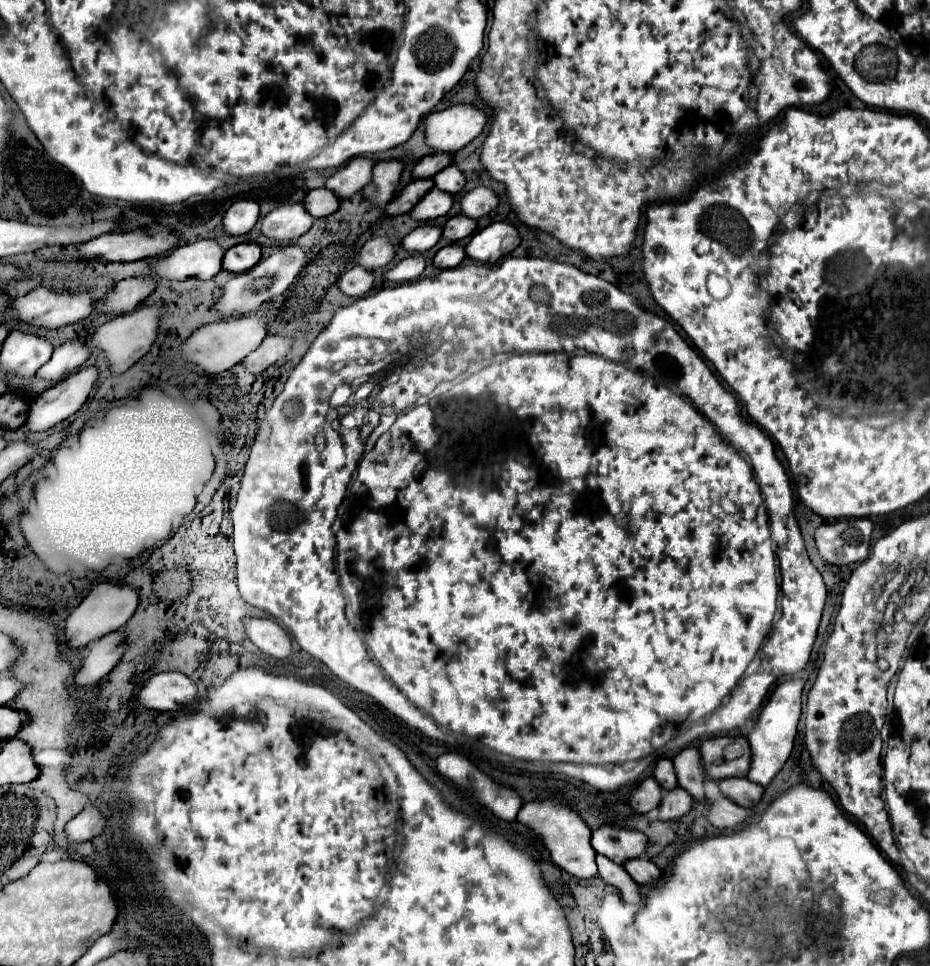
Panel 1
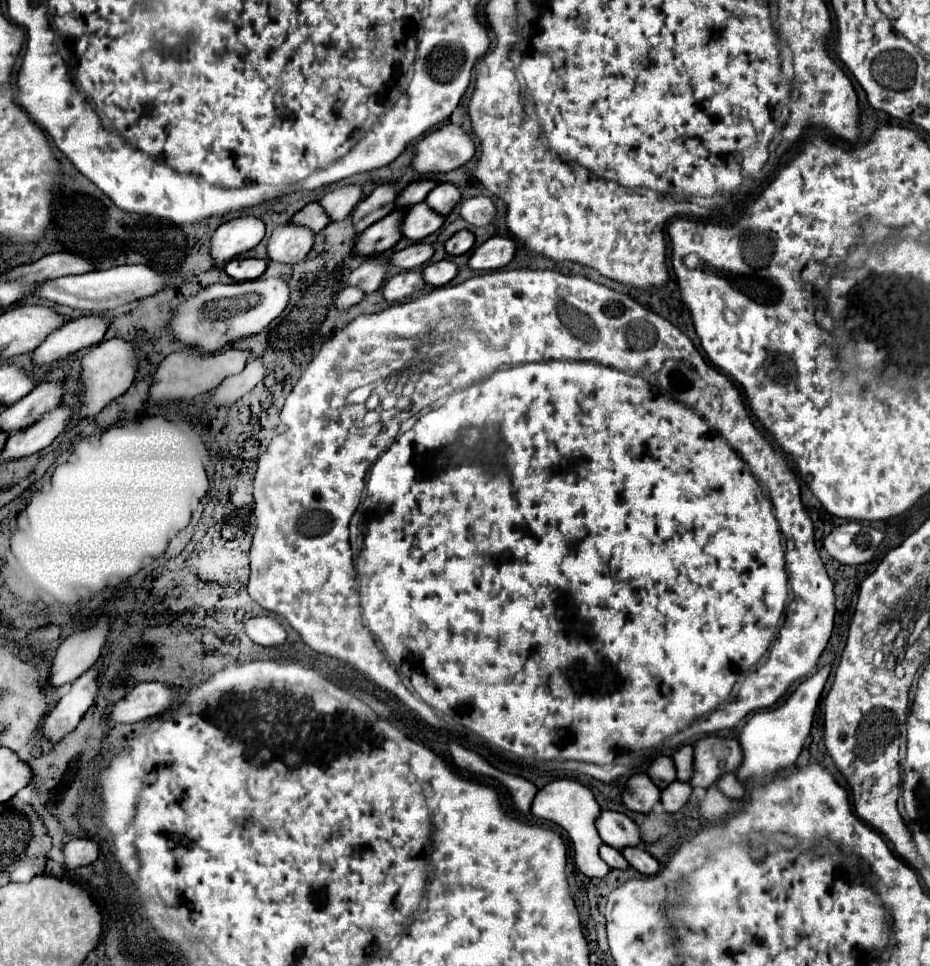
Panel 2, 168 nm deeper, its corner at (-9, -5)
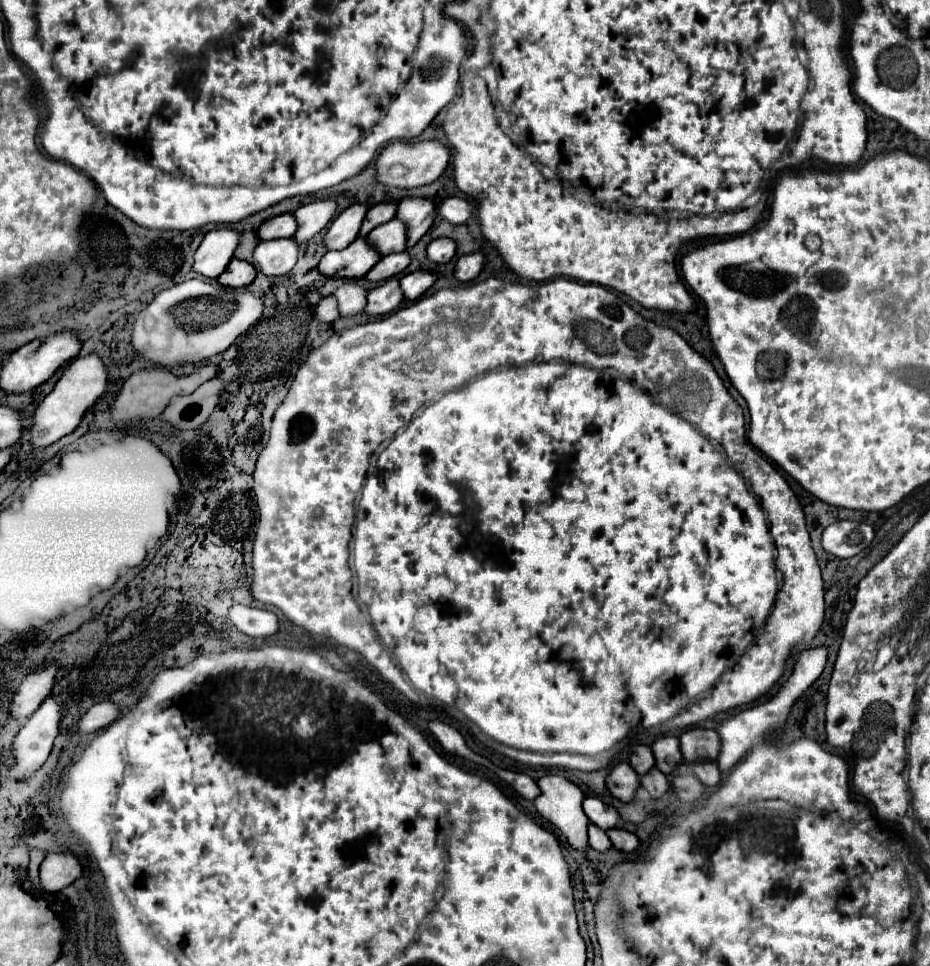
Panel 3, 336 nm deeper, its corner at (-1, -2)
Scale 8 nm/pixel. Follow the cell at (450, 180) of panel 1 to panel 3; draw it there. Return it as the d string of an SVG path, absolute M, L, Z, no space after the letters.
M404 198L398 204L396 218L400 218L408 226L408 246L410 250L432 226L436 216L436 206L430 198Z

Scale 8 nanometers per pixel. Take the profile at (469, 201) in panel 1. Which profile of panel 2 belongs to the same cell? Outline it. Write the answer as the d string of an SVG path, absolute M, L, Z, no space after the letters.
M472 197L462 201L460 215L464 221L468 221L474 227L486 227L496 217L496 205L490 197Z

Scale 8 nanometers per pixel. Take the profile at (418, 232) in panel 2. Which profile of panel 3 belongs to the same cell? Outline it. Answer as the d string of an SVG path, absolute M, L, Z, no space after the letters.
M392 218L388 224L374 228L366 238L372 242L372 246L376 246L380 256L406 250L406 226L398 218Z

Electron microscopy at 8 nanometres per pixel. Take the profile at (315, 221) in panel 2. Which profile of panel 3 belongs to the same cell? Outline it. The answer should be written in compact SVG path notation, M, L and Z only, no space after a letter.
M280 214L274 216L270 220L266 220L260 228L258 228L258 240L276 240L276 238L290 238L296 232L296 218L292 214Z

